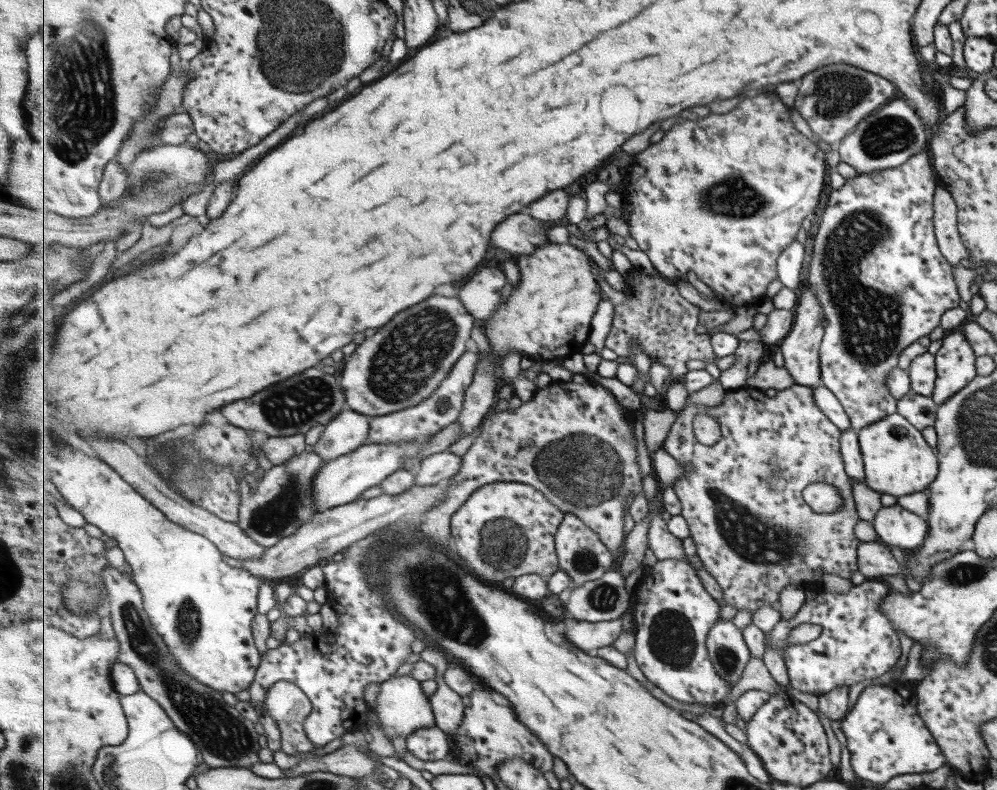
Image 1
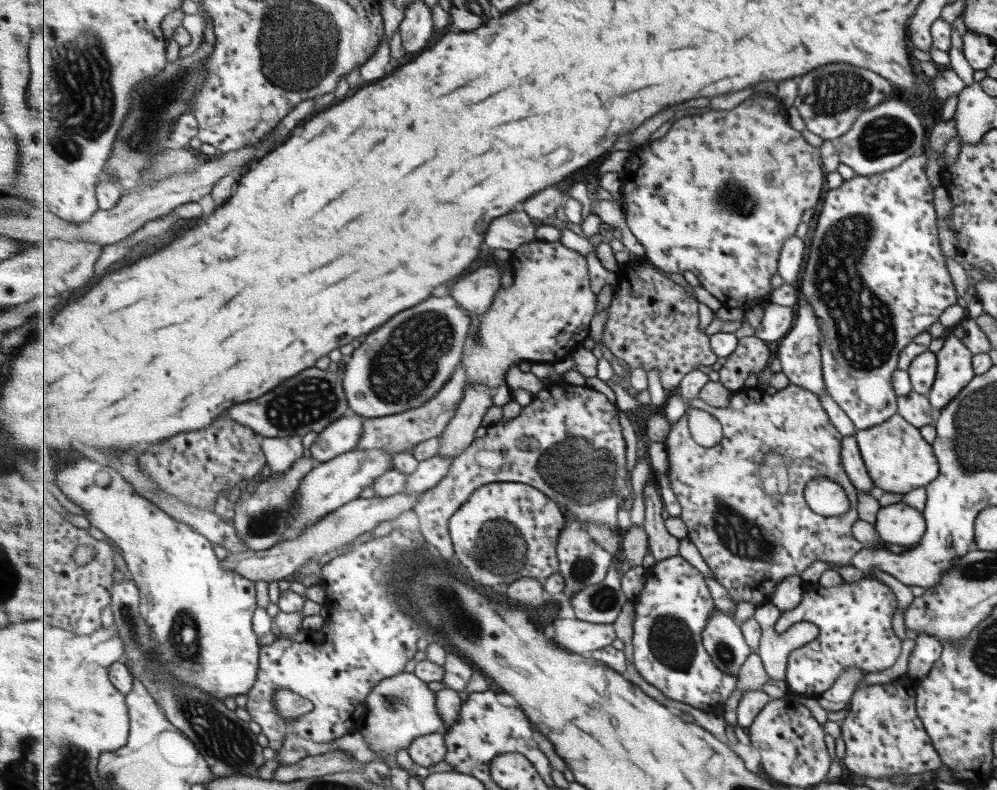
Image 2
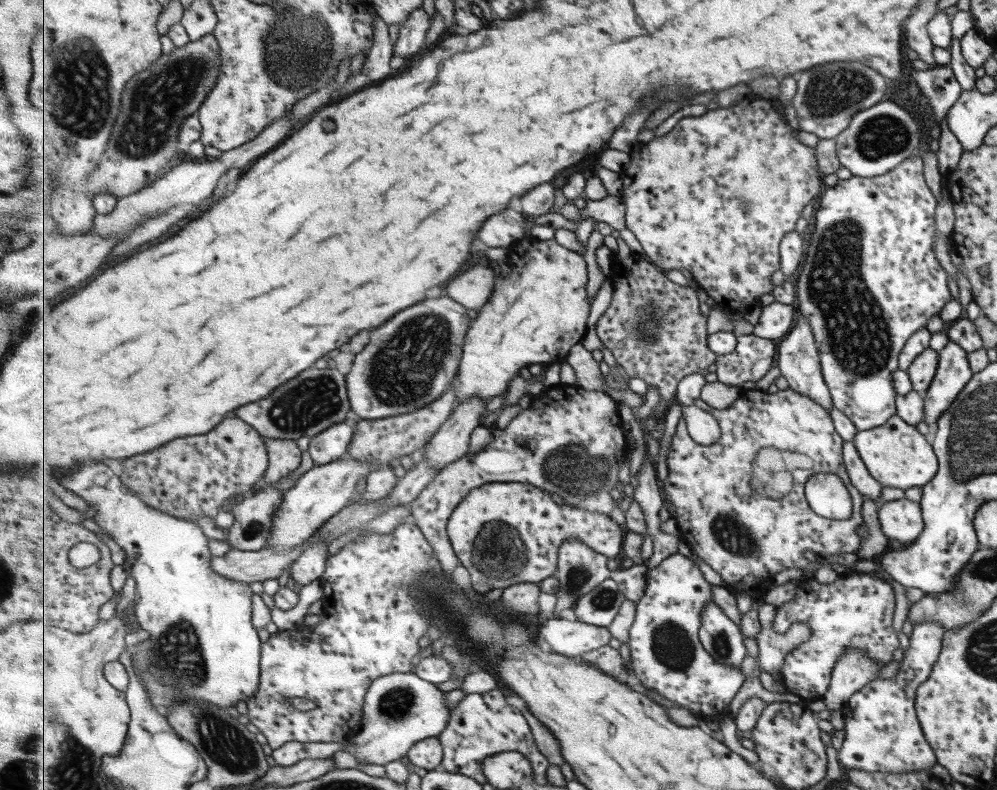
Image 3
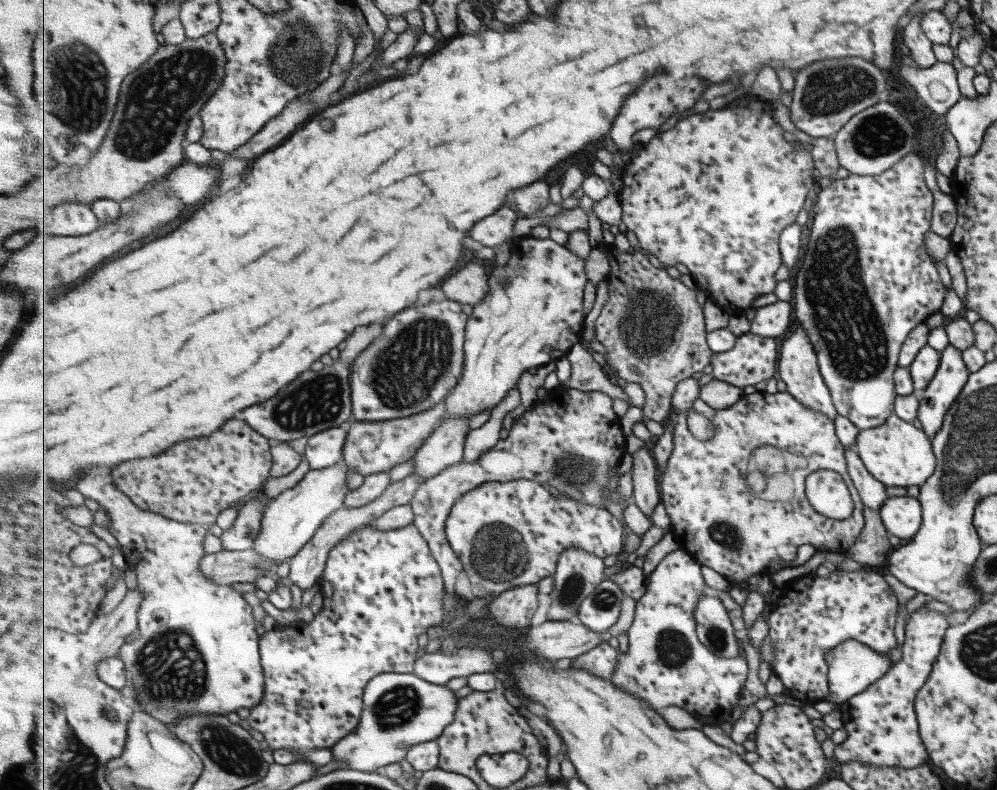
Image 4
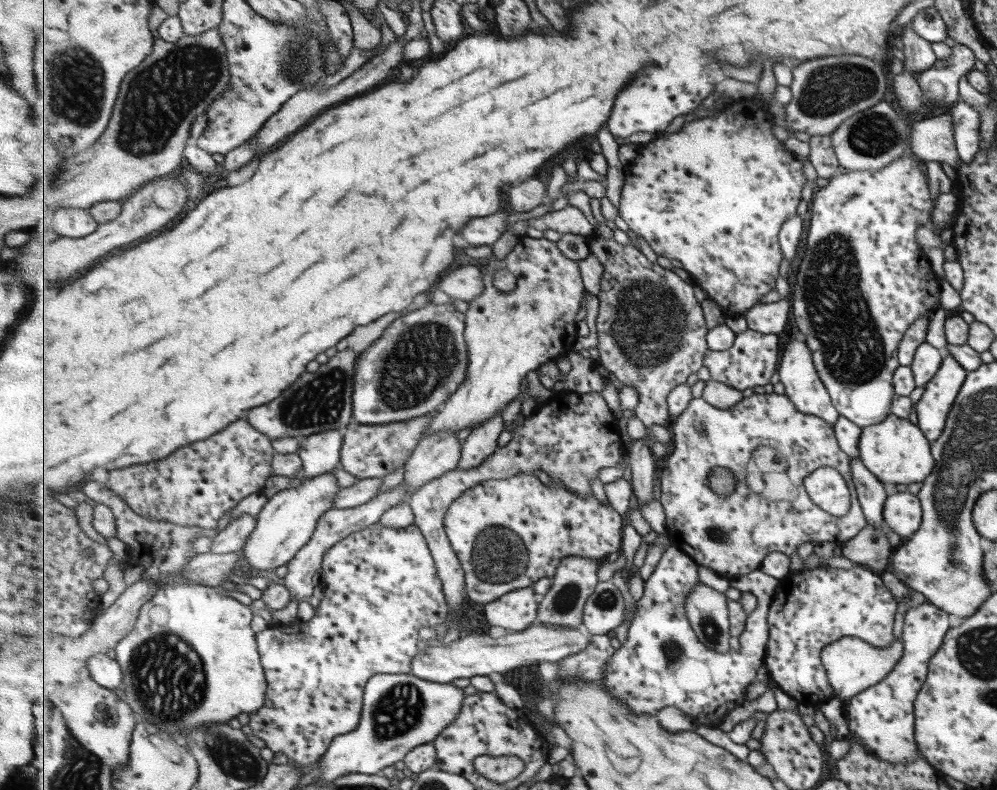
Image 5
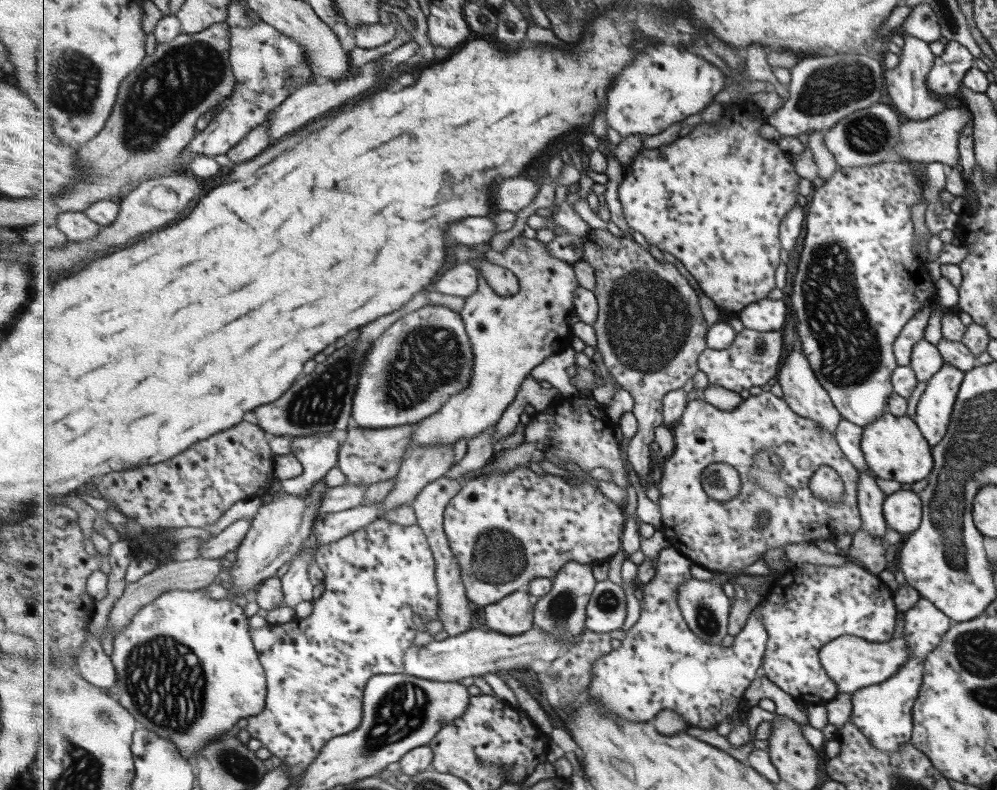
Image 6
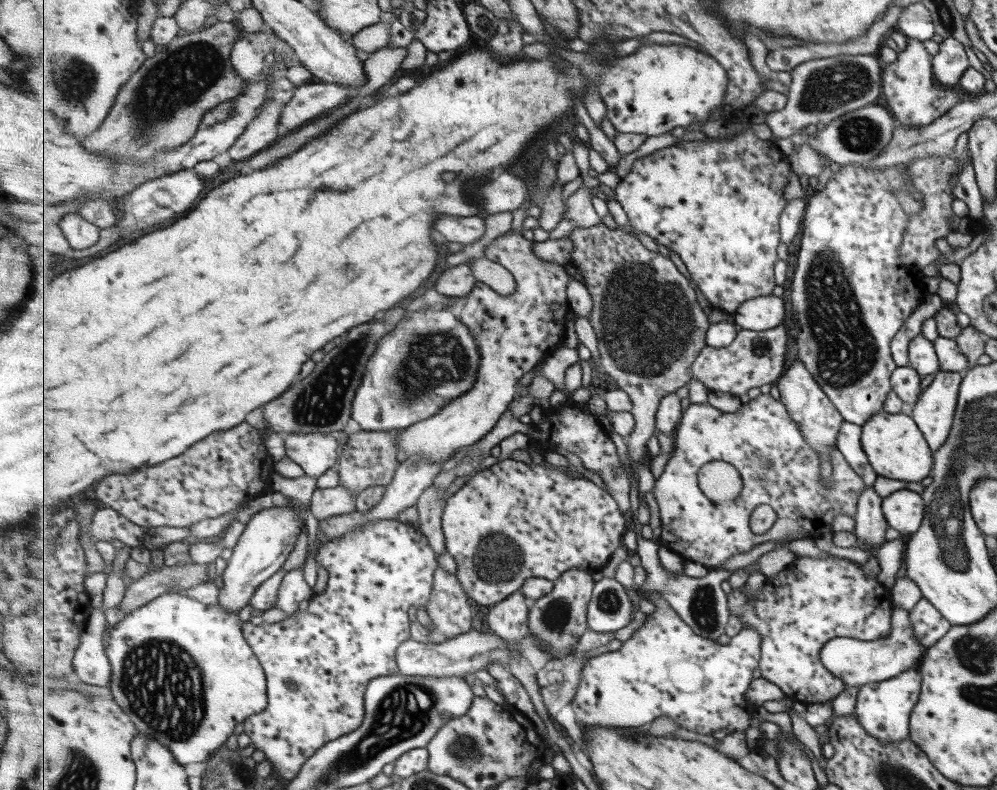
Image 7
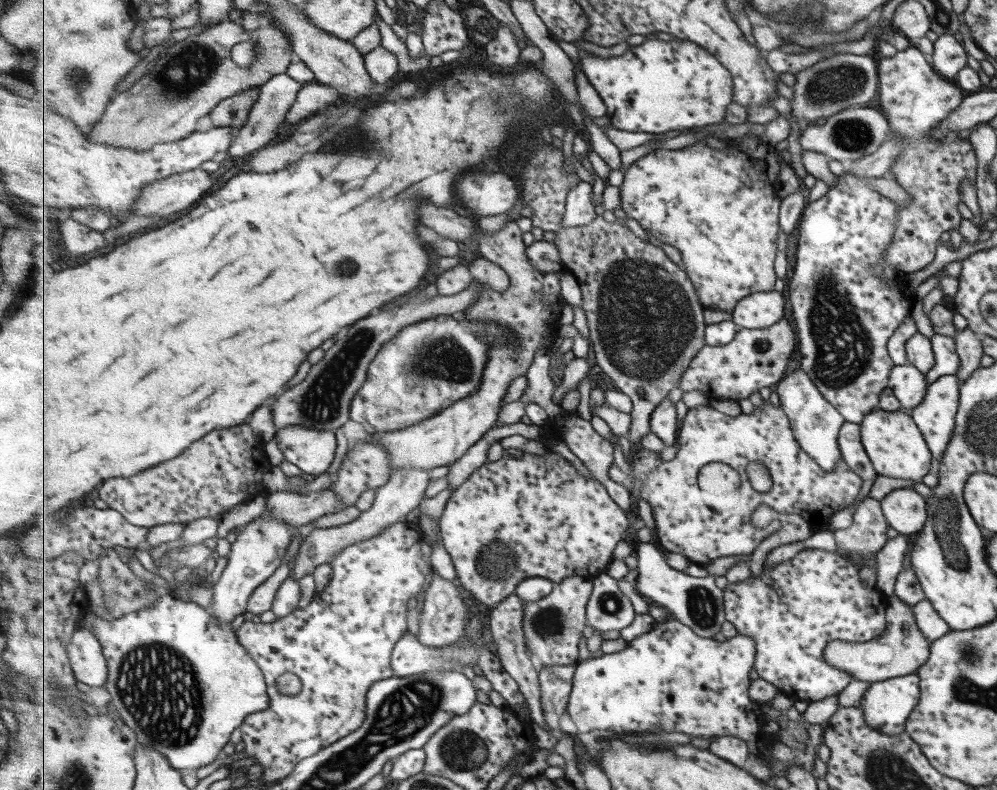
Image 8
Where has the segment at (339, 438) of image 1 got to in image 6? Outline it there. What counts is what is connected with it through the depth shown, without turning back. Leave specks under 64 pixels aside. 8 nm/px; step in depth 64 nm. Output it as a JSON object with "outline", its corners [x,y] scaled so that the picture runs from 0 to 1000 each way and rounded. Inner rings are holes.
{"outline":[[[318,548],[296,553],[291,573],[298,577],[298,582],[305,590],[305,596],[298,605],[280,606],[282,618],[290,625],[308,628],[312,618],[316,618],[316,613],[339,587],[341,565],[334,552]]]}

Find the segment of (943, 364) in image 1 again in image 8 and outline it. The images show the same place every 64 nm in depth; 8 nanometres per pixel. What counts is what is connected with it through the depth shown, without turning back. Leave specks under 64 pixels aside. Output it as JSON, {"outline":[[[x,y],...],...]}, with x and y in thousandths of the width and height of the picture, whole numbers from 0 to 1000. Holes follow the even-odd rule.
{"outline":[[[957,472],[942,476],[930,489],[924,509],[914,518],[913,528],[925,549],[937,586],[946,577],[946,570],[956,552],[961,494],[962,481]]]}

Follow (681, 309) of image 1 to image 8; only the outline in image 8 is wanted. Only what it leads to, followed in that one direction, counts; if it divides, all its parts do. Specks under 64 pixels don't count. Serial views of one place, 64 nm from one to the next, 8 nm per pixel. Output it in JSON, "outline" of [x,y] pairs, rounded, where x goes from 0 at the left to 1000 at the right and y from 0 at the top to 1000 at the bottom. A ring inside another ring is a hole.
{"outline":[[[539,182],[531,195],[519,228],[523,239],[522,261],[535,265],[535,284],[545,292],[557,296],[566,342],[573,346],[584,368],[585,386],[593,415],[593,433],[598,461],[614,480],[616,489],[627,496],[635,508],[633,544],[629,549],[634,566],[643,563],[643,554],[653,546],[655,520],[669,504],[687,476],[693,457],[709,435],[707,390],[698,362],[688,341],[684,342],[661,311],[643,304],[622,278],[609,281],[604,272],[585,286],[565,287],[569,246],[583,230],[581,220],[570,220],[567,195],[563,187],[552,182]]]}

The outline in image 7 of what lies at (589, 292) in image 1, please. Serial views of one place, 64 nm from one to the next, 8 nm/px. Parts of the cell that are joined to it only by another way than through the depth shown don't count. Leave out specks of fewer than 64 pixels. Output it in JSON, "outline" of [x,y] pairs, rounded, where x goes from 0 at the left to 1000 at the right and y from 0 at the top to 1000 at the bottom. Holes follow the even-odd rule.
{"outline":[[[512,290],[497,300],[485,314],[485,322],[516,347],[519,366],[515,372],[505,375],[488,359],[476,357],[476,365],[470,370],[463,390],[461,405],[470,413],[470,419],[480,434],[482,458],[478,484],[474,492],[456,504],[440,524],[409,539],[398,551],[401,586],[414,577],[422,577],[428,587],[447,586],[456,580],[460,570],[486,554],[515,509],[519,499],[517,489],[523,476],[533,471],[555,443],[566,438],[569,395],[573,392],[569,380],[569,357],[574,351],[566,337],[543,329],[537,322],[537,306],[528,304],[523,291]]]}

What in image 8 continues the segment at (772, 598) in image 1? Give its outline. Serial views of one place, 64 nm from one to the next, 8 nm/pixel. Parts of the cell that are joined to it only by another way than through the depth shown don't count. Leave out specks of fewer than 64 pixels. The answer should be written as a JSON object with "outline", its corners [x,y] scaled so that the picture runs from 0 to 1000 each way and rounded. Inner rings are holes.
{"outline":[[[765,506],[765,511],[757,516],[755,524],[743,523],[741,527],[729,527],[714,514],[693,516],[684,532],[679,561],[681,568],[672,584],[663,580],[659,570],[650,570],[644,563],[639,563],[639,567],[634,566],[632,580],[635,599],[625,613],[631,618],[638,633],[644,630],[652,639],[657,652],[655,656],[663,692],[670,699],[685,703],[694,713],[706,715],[718,706],[753,703],[765,684],[780,673],[784,668],[781,658],[773,659],[767,668],[755,663],[755,648],[763,638],[782,649],[801,651],[807,663],[808,675],[814,675],[814,671],[826,666],[837,648],[854,639],[864,618],[864,604],[860,603],[844,580],[840,582],[839,594],[834,597],[823,595],[823,591],[815,585],[815,580],[811,580],[811,575],[803,570],[803,559],[795,549],[793,532],[790,524],[787,524],[785,515],[775,514],[771,506]],[[755,584],[767,586],[769,594],[773,596],[775,618],[771,623],[757,620],[755,610],[751,608],[751,586]],[[713,585],[727,585],[735,590],[743,600],[743,615],[739,620],[729,620],[729,623],[705,620],[700,603],[703,600],[703,592]]]}

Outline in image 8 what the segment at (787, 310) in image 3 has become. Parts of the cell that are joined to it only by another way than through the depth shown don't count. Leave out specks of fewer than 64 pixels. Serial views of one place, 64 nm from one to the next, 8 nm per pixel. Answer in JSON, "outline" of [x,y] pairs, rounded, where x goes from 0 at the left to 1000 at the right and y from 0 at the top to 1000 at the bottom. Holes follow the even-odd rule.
{"outline":[[[779,368],[755,371],[739,384],[733,396],[734,406],[741,415],[763,416],[784,405],[789,395],[789,382],[785,371]]]}

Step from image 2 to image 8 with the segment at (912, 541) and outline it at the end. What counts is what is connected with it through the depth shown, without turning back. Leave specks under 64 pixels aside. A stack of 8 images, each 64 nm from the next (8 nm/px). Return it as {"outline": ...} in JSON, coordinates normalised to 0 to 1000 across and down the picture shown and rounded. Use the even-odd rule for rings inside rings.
{"outline":[[[916,618],[894,620],[883,633],[883,644],[889,663],[902,677],[924,672],[931,658],[928,630]]]}

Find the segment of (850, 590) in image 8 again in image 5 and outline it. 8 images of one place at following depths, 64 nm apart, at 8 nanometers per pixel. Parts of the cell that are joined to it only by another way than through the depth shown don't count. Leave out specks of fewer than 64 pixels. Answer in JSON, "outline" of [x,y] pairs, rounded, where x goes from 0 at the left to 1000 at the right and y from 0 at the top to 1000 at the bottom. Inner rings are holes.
{"outline":[[[858,715],[850,722],[818,718],[792,723],[785,730],[771,773],[772,811],[767,843],[771,857],[802,891],[817,895],[836,882],[835,867],[822,838],[822,824],[827,816],[844,806],[860,806],[878,819],[888,819],[896,811],[894,801],[899,763],[888,744],[883,728]]]}

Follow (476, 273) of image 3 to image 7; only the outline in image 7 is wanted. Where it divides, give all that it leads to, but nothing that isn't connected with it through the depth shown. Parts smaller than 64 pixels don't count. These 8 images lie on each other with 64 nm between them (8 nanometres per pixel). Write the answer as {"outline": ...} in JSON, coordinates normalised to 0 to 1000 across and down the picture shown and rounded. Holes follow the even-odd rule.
{"outline":[[[466,332],[448,339],[435,365],[448,376],[463,376],[469,375],[470,370],[476,365],[476,357],[478,352],[476,352],[472,333]]]}

